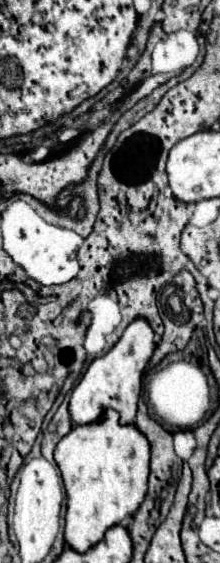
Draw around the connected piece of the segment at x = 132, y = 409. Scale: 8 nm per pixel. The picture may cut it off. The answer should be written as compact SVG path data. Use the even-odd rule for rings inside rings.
M135 318L119 338L119 342L101 358L95 358L81 382L75 386L69 402L69 414L75 424L97 422L105 408L113 408L121 414L121 424L131 424L135 420L137 402L141 396L143 370L149 364L155 350L155 332L145 318Z

